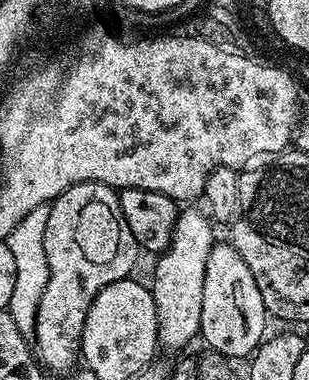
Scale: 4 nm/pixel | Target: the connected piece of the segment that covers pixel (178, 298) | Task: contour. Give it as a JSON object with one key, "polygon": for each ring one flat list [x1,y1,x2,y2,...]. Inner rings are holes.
{"polygon":[[184,209,176,216,172,244,159,256,153,269,150,290,158,313,158,337,161,348,176,351,184,347,200,333,202,321,202,285,206,277,206,265,214,242,214,223,203,210]]}

